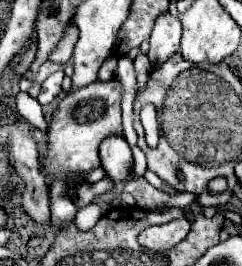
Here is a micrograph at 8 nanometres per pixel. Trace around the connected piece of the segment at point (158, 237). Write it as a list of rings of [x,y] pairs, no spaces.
[[[182,216],[178,220],[172,220],[164,226],[148,226],[146,230],[140,232],[138,244],[146,250],[168,250],[176,246],[180,240],[186,238],[190,230],[190,222]]]

